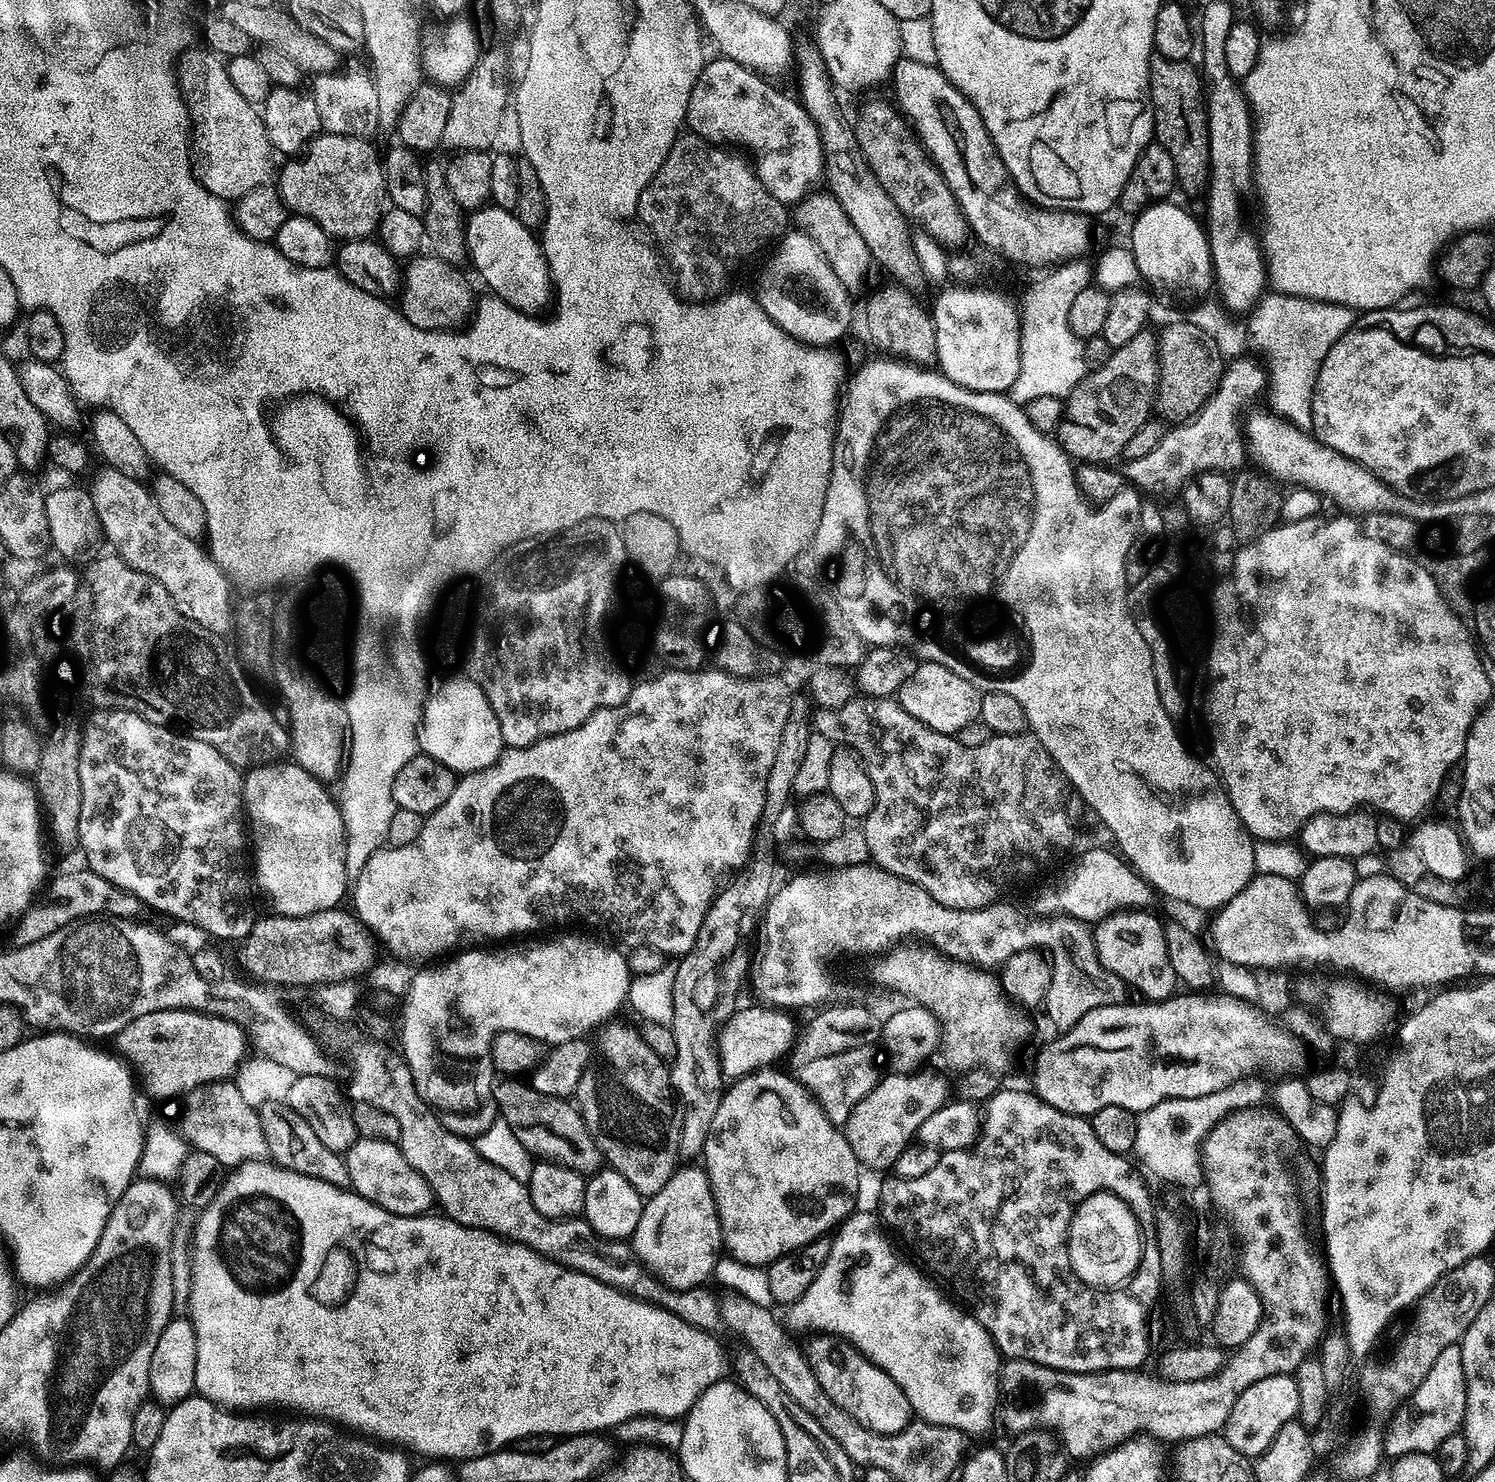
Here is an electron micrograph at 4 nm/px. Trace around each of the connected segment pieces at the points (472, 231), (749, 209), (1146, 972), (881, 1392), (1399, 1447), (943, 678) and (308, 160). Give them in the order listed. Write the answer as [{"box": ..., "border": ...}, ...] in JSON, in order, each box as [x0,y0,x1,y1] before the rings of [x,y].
[{"box":[464,206,554,314],"border":[[[485,206],[477,208],[467,217],[464,225],[464,241],[468,247],[467,259],[472,260],[476,272],[488,283],[487,291],[494,296],[501,296],[510,306],[514,306],[520,312],[529,314],[539,313],[539,308],[549,307],[554,296],[552,280],[548,277],[546,258],[540,249],[540,242],[537,233],[528,228],[517,218],[515,211]]]},{"box":[640,134,790,302],"border":[[[681,134],[677,136],[670,154],[640,195],[640,223],[653,237],[661,236],[668,240],[668,256],[676,263],[675,287],[681,296],[694,302],[721,295],[727,289],[724,287],[728,284],[728,275],[739,264],[746,263],[763,248],[771,249],[790,228],[789,209],[778,202],[778,198],[774,198],[774,194],[766,190],[766,186],[762,186],[749,157],[739,156],[736,152],[739,151],[711,140],[703,140],[695,134]]]},{"box":[1094,910,1178,1002],"border":[[[1125,910],[1116,912],[1099,921],[1094,928],[1098,962],[1104,969],[1114,974],[1129,989],[1141,992],[1148,1002],[1168,1000],[1177,991],[1178,981],[1167,953],[1163,923],[1152,917],[1148,910]]]},{"box":[806,1334,914,1434],"border":[[[816,1334],[806,1344],[806,1355],[814,1370],[814,1378],[818,1378],[818,1386],[826,1390],[826,1394],[846,1414],[858,1418],[862,1426],[874,1430],[878,1434],[898,1434],[907,1424],[911,1424],[914,1413],[906,1394],[902,1394],[902,1386],[883,1372],[874,1362],[870,1362],[855,1346],[838,1336]]]},{"box":[1384,1344,1466,1458],"border":[[[1459,1344],[1446,1346],[1442,1354],[1438,1354],[1438,1362],[1430,1366],[1430,1374],[1426,1374],[1422,1382],[1407,1401],[1393,1414],[1384,1436],[1384,1455],[1388,1458],[1406,1456],[1408,1454],[1434,1454],[1446,1442],[1446,1438],[1457,1435],[1461,1431],[1466,1410],[1466,1382],[1462,1374],[1462,1354]]]},{"box":[898,658,981,734],"border":[[[934,658],[929,659],[929,664],[917,663],[914,674],[902,682],[898,693],[900,705],[918,722],[930,726],[930,730],[938,730],[955,734],[966,726],[966,722],[980,719],[981,689],[975,684],[966,682],[956,668],[942,666]]]},{"box":[278,131,386,241],"border":[[[325,131],[313,136],[299,154],[285,159],[288,161],[280,168],[278,191],[285,208],[289,213],[318,222],[318,226],[322,226],[322,230],[326,230],[326,234],[337,241],[371,237],[379,229],[382,209],[386,204],[382,156],[379,151],[376,153],[372,143],[371,139],[363,136],[347,136]]]}]

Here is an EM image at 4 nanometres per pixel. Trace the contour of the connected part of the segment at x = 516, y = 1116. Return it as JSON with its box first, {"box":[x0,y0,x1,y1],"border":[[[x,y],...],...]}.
{"box":[492,1078,605,1174],"border":[[[504,1078],[501,1081],[501,1084],[499,1081],[492,1089],[499,1119],[504,1120],[510,1130],[514,1130],[518,1142],[522,1142],[522,1146],[526,1146],[526,1150],[532,1153],[533,1157],[555,1161],[581,1174],[600,1171],[605,1163],[604,1155],[598,1150],[575,1103],[558,1096],[542,1094],[520,1078]]]}

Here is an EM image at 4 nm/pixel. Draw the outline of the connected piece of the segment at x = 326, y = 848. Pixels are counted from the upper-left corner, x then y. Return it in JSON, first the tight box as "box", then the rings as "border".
{"box":[243,762,350,916],"border":[[[277,762],[274,764],[260,764],[256,768],[249,768],[247,771],[243,773],[244,778],[244,815],[246,817],[246,824],[247,827],[250,829],[250,848],[251,851],[254,853],[254,879],[255,883],[258,885],[259,891],[263,893],[265,892],[268,895],[268,900],[272,903],[271,911],[273,913],[282,915],[282,916],[309,916],[310,914],[314,914],[316,911],[324,911],[327,908],[335,908],[337,905],[341,903],[339,901],[343,898],[345,899],[346,893],[349,891],[350,888],[350,881],[348,879],[348,875],[346,874],[346,864],[347,864],[347,854],[348,854],[348,837],[344,834],[344,819],[342,818],[342,814],[340,813],[340,806],[339,803],[334,799],[333,793],[332,796],[330,793],[327,792],[325,781],[317,780],[316,777],[309,774],[309,772],[301,766],[301,764],[297,764],[295,762],[289,762],[289,764],[284,764],[285,762]]]}

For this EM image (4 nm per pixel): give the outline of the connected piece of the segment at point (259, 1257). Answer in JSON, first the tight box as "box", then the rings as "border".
{"box":[190,1162,725,1462],"border":[[[254,1162],[240,1165],[225,1179],[214,1202],[199,1213],[200,1221],[197,1222],[196,1233],[192,1236],[192,1294],[190,1296],[192,1313],[190,1313],[190,1319],[198,1338],[196,1392],[205,1396],[207,1400],[211,1400],[213,1404],[221,1405],[229,1410],[264,1410],[267,1409],[264,1408],[267,1404],[277,1404],[280,1408],[293,1408],[296,1411],[293,1413],[303,1414],[308,1418],[323,1418],[341,1429],[355,1430],[377,1442],[383,1442],[388,1446],[399,1446],[409,1453],[417,1452],[418,1455],[428,1456],[424,1458],[431,1458],[436,1462],[453,1462],[452,1460],[463,1462],[470,1458],[482,1458],[482,1454],[498,1452],[502,1448],[515,1445],[516,1441],[527,1436],[567,1438],[585,1434],[604,1434],[609,1431],[607,1428],[616,1428],[619,1424],[626,1423],[627,1420],[638,1419],[639,1416],[657,1416],[660,1420],[678,1419],[677,1421],[679,1421],[681,1418],[687,1417],[688,1412],[696,1405],[698,1398],[704,1391],[717,1384],[718,1381],[725,1379],[724,1352],[716,1342],[715,1335],[682,1322],[682,1318],[670,1314],[666,1309],[659,1308],[656,1304],[648,1304],[644,1300],[636,1300],[633,1296],[626,1296],[616,1288],[606,1286],[581,1272],[563,1268],[561,1264],[547,1260],[542,1254],[521,1244],[511,1243],[502,1236],[496,1236],[493,1232],[487,1232],[481,1228],[463,1228],[461,1224],[449,1220],[443,1214],[432,1215],[395,1216],[382,1210],[377,1204],[371,1204],[369,1200],[362,1198],[357,1192],[335,1188],[279,1166]]]}

